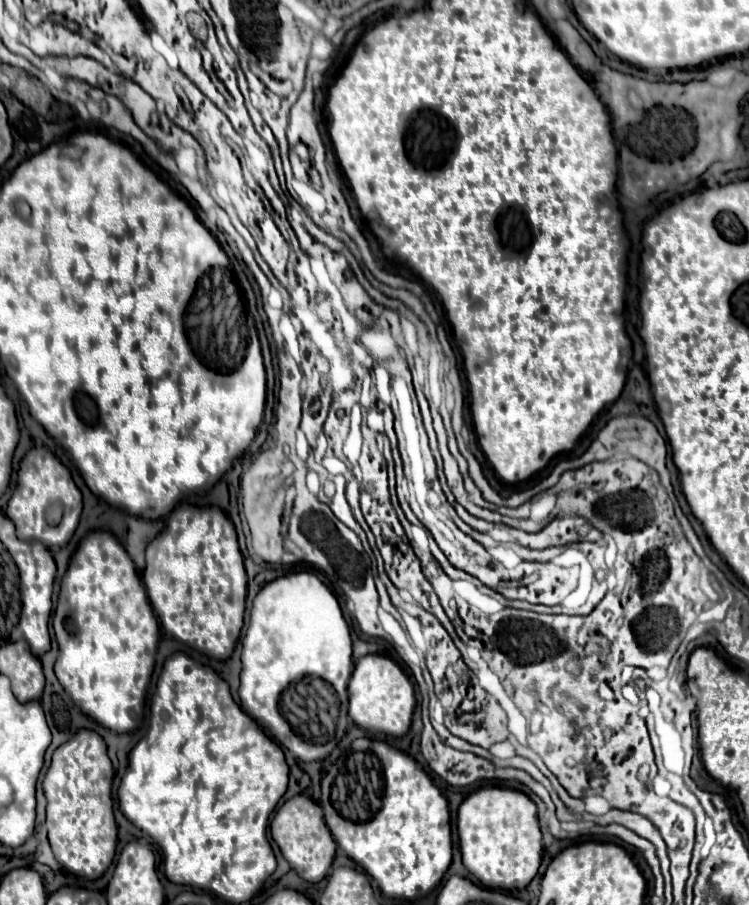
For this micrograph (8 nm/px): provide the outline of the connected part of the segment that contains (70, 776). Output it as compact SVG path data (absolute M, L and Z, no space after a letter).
M90 730L76 732L74 738L62 744L52 756L52 766L48 768L42 784L44 796L48 800L46 828L48 828L48 840L50 840L52 852L58 864L62 866L62 870L68 874L74 874L86 880L98 880L114 860L116 844L118 844L118 828L112 812L112 778L114 778L114 770L106 754L106 744L96 732L90 732Z

